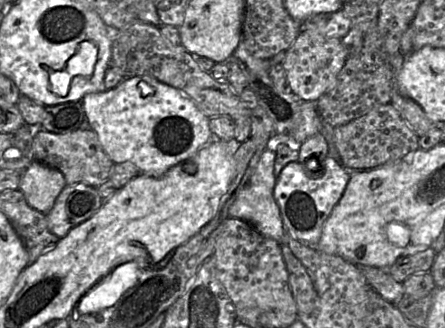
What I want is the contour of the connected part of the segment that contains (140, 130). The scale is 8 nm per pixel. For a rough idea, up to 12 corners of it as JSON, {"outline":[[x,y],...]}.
{"outline":[[128,75],[88,93],[113,163],[162,175],[213,135],[185,94]]}

